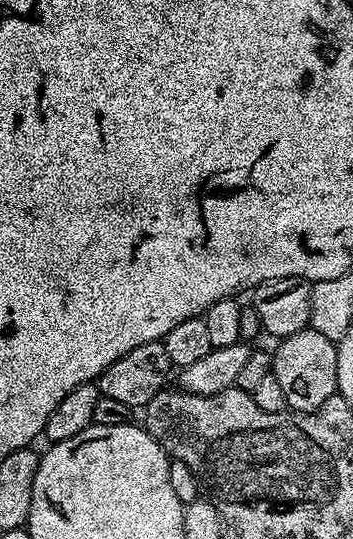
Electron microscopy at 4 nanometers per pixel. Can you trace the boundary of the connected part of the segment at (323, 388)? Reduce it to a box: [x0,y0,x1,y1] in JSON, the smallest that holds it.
[271,328,337,411]

